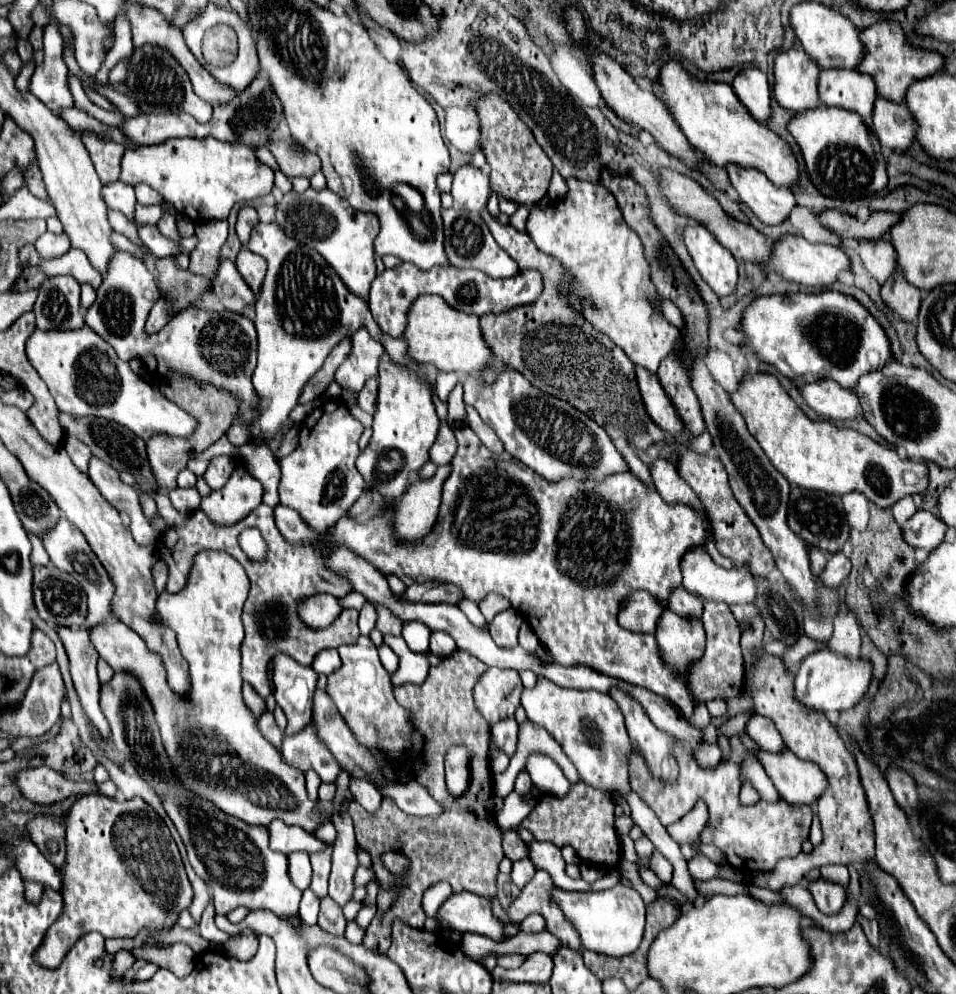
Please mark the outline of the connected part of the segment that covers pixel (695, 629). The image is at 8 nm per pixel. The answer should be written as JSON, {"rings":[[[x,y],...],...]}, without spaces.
{"rings":[[[671,610],[661,614],[655,638],[663,662],[667,662],[679,678],[689,672],[689,666],[697,662],[705,650],[703,622],[681,618]]]}

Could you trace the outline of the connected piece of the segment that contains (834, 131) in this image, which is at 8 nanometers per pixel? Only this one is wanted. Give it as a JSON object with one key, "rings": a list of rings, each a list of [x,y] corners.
{"rings":[[[813,108],[795,114],[787,124],[789,134],[801,148],[805,172],[813,186],[827,198],[857,200],[871,196],[887,186],[885,160],[881,156],[879,140],[863,124],[863,120],[841,108]]]}

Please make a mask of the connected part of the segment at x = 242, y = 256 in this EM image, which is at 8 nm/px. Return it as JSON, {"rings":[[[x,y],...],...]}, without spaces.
{"rings":[[[243,247],[236,257],[235,265],[243,280],[249,284],[249,288],[259,294],[267,271],[266,260]]]}

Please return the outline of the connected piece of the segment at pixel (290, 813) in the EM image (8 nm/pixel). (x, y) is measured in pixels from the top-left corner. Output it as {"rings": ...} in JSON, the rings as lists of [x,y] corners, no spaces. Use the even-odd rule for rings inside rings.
{"rings":[[[209,550],[199,552],[195,556],[195,564],[189,574],[189,582],[181,592],[177,592],[177,594],[169,594],[167,590],[161,592],[161,596],[157,600],[157,612],[159,612],[161,620],[177,632],[179,650],[185,656],[185,660],[189,662],[189,670],[191,670],[191,694],[187,700],[177,698],[169,690],[161,658],[157,654],[151,654],[147,650],[145,642],[129,626],[125,626],[121,622],[103,622],[103,624],[89,628],[89,638],[91,638],[97,654],[103,660],[107,660],[113,670],[133,672],[133,674],[137,674],[137,678],[141,678],[141,684],[155,708],[155,718],[161,728],[161,738],[163,738],[165,750],[171,758],[173,772],[177,774],[179,782],[185,788],[211,800],[225,814],[235,816],[247,824],[265,824],[267,826],[269,822],[279,818],[285,824],[295,824],[295,826],[301,826],[303,830],[309,830],[311,834],[315,834],[315,830],[321,828],[329,818],[325,816],[323,810],[319,810],[317,802],[309,800],[307,790],[305,790],[303,772],[285,764],[285,760],[281,758],[281,752],[277,748],[273,748],[269,742],[265,742],[265,738],[257,730],[257,724],[255,724],[257,718],[249,712],[249,708],[245,706],[243,696],[241,696],[243,678],[241,678],[241,652],[239,650],[241,650],[241,642],[245,638],[241,612],[243,612],[247,592],[249,592],[249,578],[247,578],[243,566],[225,552],[209,552]],[[231,754],[253,754],[253,770],[243,768],[239,760],[231,758]]]}

